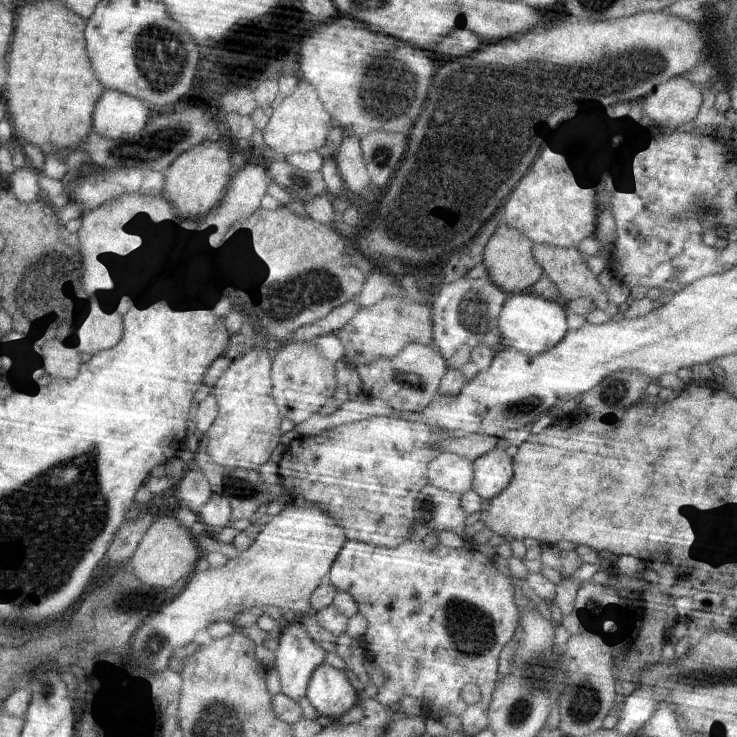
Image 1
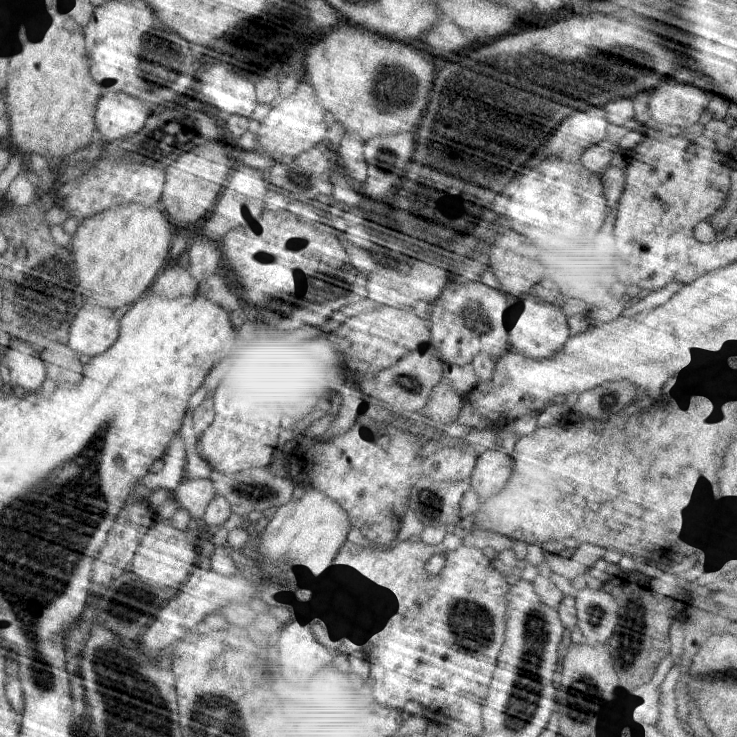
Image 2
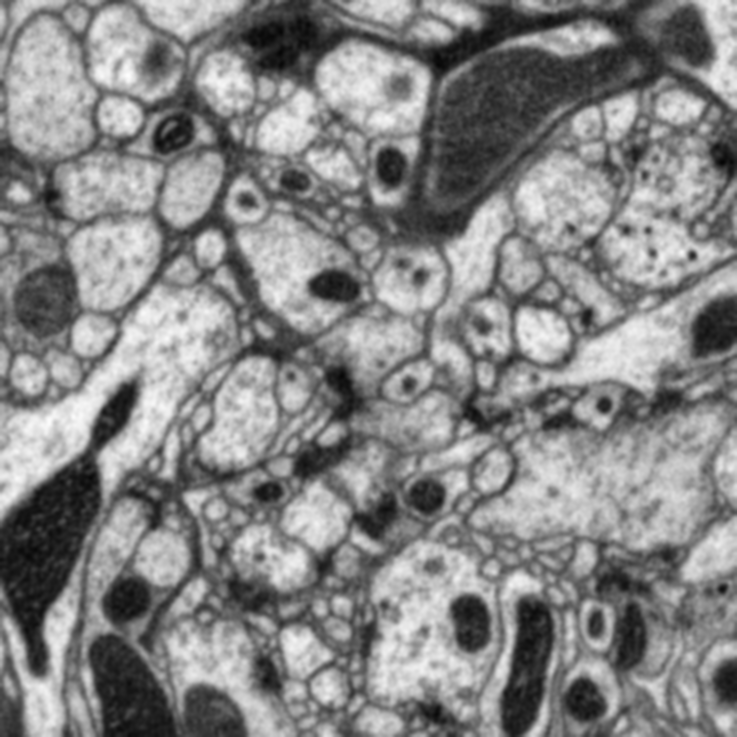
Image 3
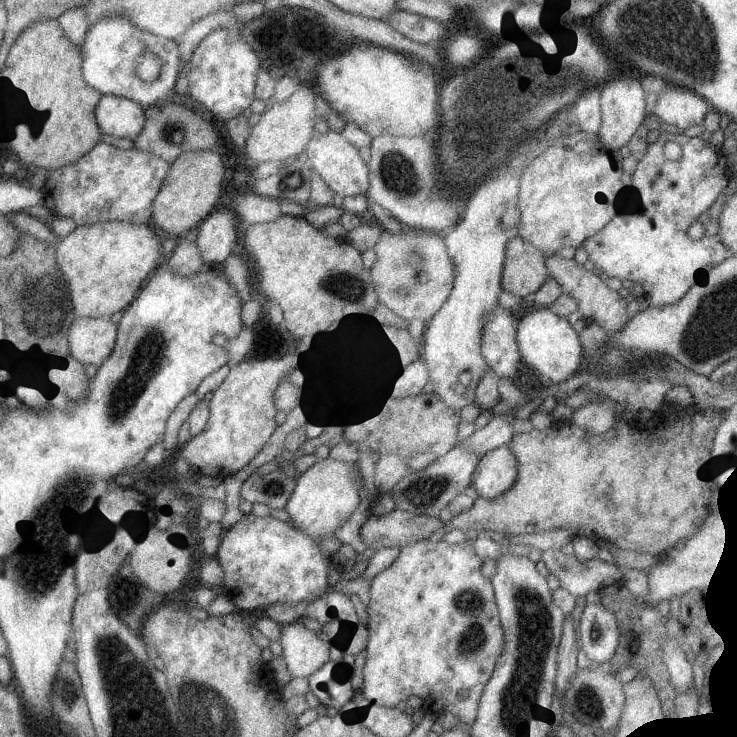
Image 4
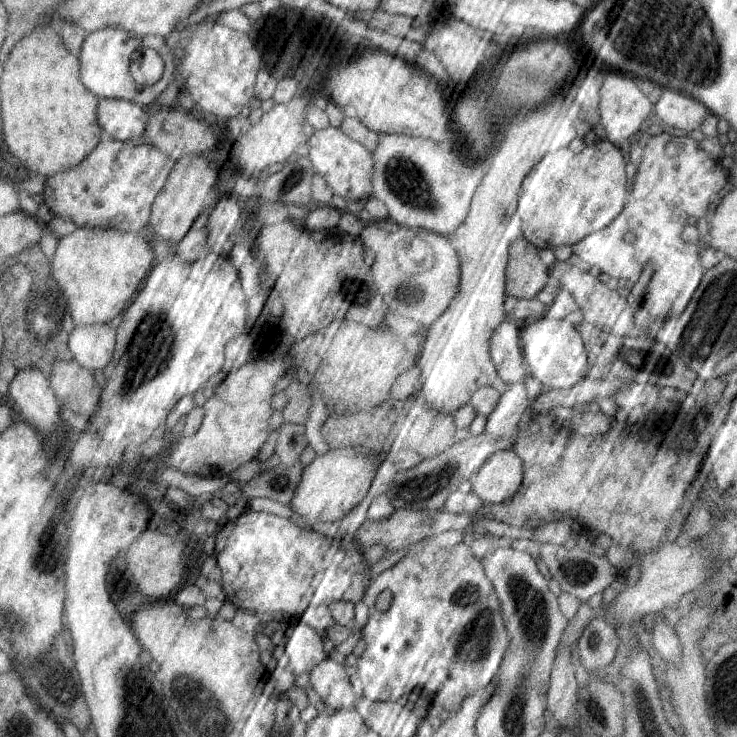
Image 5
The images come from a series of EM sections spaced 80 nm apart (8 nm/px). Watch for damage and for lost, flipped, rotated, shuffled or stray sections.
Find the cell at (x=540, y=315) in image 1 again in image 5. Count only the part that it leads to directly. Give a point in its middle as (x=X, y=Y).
(x=553, y=353)

